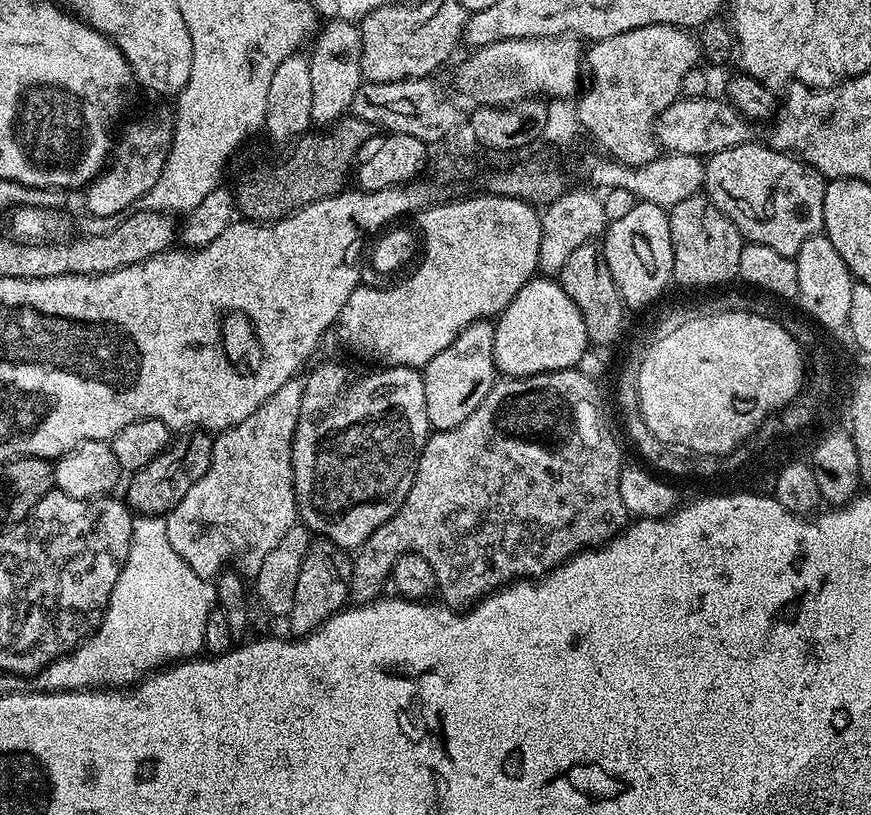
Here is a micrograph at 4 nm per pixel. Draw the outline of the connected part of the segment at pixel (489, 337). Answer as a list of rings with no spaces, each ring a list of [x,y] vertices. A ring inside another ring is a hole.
[[[491,319],[476,320],[442,354],[434,358],[422,370],[424,389],[426,390],[426,418],[435,431],[450,430],[462,426],[474,410],[490,394],[492,385],[497,383],[498,373],[494,362],[495,323]]]

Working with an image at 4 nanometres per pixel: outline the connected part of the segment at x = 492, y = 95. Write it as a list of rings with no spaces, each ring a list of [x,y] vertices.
[[[543,36],[542,38],[510,38],[487,44],[475,49],[471,53],[468,65],[464,68],[464,92],[476,99],[480,106],[503,106],[513,104],[518,100],[529,98],[549,98],[548,96],[572,96],[577,95],[580,84],[580,72],[582,76],[582,48],[581,41],[567,36]]]

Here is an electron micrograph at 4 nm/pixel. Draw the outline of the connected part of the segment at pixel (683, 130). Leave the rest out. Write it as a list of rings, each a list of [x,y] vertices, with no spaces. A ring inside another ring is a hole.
[[[708,94],[685,96],[662,110],[654,127],[659,147],[665,153],[677,152],[707,158],[715,152],[730,150],[753,139],[753,125],[741,116],[738,109],[733,108],[727,99],[711,100],[710,97]]]

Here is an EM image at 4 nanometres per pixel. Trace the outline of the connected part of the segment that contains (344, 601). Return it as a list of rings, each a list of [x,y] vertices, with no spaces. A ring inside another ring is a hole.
[[[316,538],[309,543],[308,552],[302,558],[302,570],[298,570],[298,586],[294,586],[294,606],[290,606],[286,623],[293,637],[308,636],[318,630],[327,620],[341,611],[349,603],[352,590],[352,561],[353,557],[334,542],[323,538]]]

